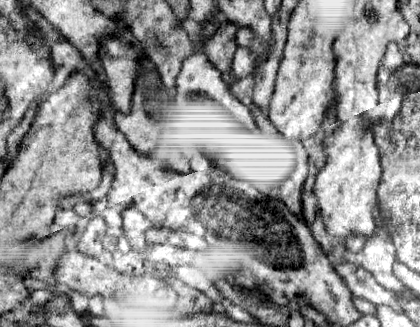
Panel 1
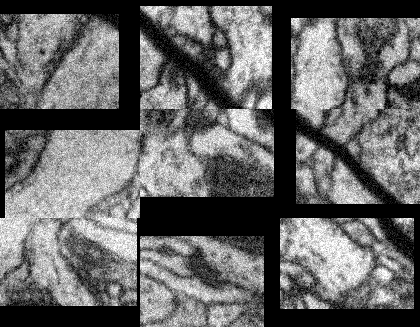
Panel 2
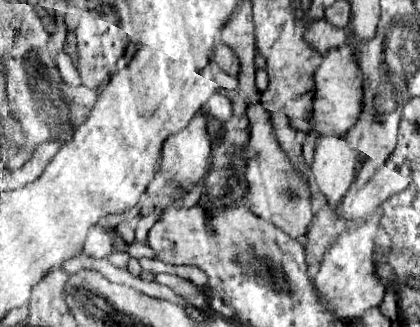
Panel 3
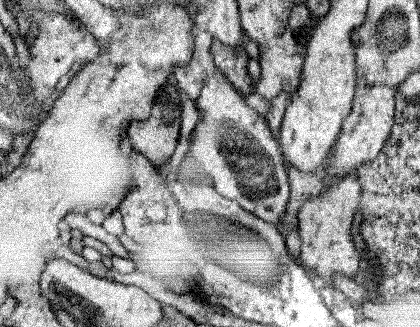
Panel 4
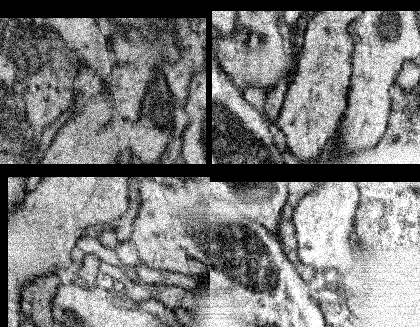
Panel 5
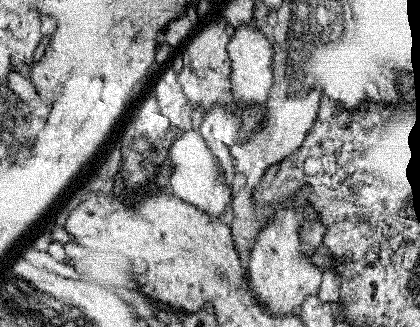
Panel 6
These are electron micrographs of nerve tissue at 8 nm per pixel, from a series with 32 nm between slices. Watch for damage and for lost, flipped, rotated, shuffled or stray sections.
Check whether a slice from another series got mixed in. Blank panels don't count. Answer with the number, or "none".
none

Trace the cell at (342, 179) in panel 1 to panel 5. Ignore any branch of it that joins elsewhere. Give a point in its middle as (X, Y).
(323, 221)

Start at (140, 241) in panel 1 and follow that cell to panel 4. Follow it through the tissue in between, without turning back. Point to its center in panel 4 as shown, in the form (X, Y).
(113, 225)

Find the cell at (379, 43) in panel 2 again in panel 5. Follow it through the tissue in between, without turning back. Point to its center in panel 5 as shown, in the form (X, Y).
(388, 35)

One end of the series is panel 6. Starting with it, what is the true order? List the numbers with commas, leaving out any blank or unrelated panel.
6, 3, 2, 4, 5, 1

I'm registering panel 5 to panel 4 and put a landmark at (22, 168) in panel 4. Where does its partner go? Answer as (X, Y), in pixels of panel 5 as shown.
(35, 195)

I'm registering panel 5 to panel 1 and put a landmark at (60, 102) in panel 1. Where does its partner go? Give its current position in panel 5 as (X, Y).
(78, 131)

